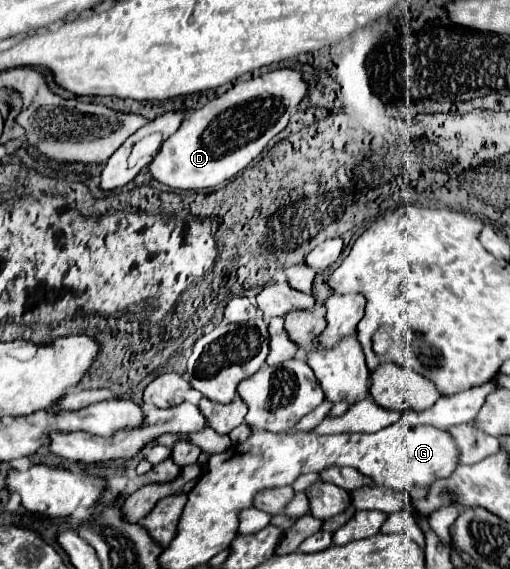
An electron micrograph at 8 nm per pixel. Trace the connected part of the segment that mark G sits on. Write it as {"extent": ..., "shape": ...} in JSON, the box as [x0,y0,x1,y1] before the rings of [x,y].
{"extent":[378,426,460,492],"shape":[[[416,426],[406,432],[402,444],[394,452],[394,460],[388,464],[388,468],[378,478],[378,482],[382,486],[390,486],[400,492],[406,492],[410,484],[428,488],[434,480],[442,476],[450,476],[450,472],[454,472],[454,468],[458,466],[458,458],[460,458],[460,450],[448,430],[434,426]]]}

